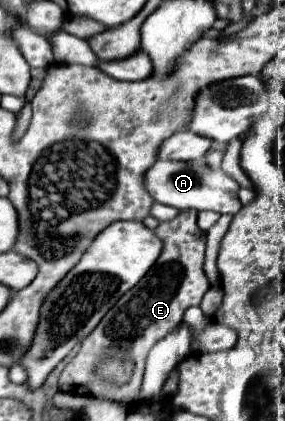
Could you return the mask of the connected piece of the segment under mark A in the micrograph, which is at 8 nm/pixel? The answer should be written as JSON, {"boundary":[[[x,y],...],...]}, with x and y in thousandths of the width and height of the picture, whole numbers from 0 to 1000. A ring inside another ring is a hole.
{"boundary":[[[547,380],[533,399],[505,413],[505,447],[519,461],[582,489],[611,489],[625,499],[744,499],[765,508],[828,508],[828,461],[835,437],[800,423],[779,404],[744,404],[695,385],[604,385],[604,380]]]}

